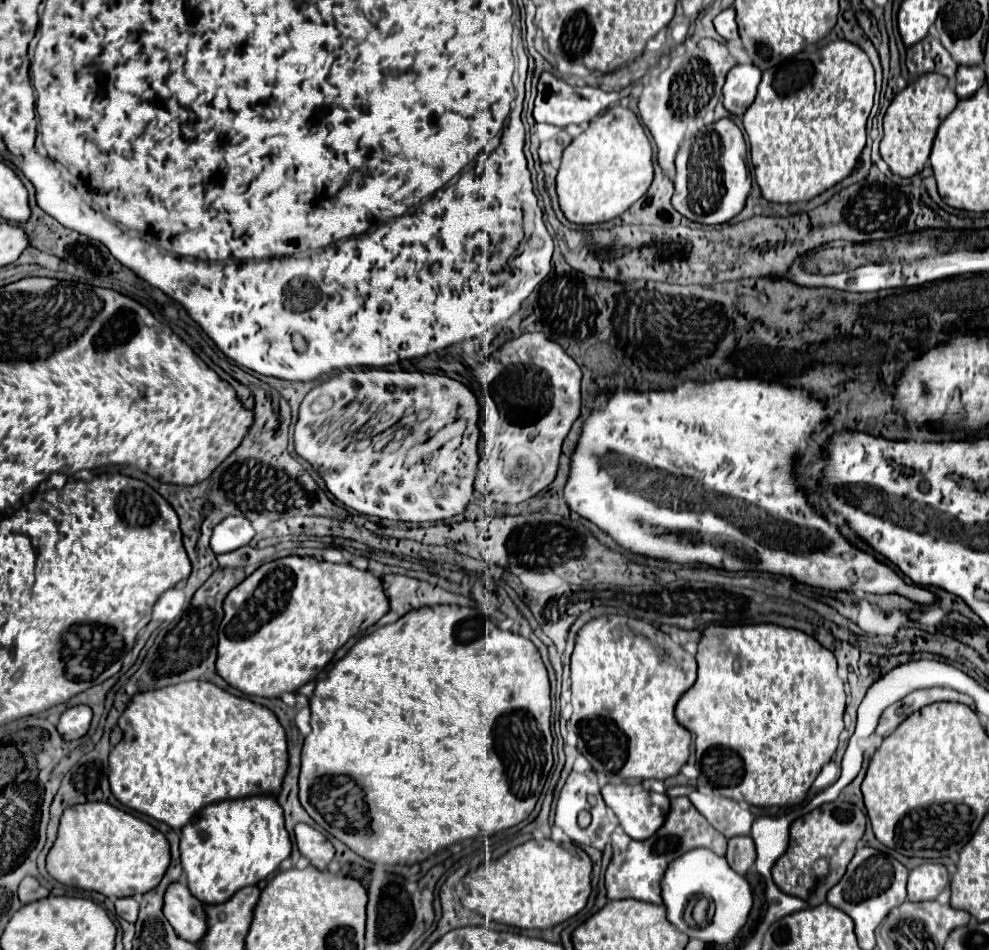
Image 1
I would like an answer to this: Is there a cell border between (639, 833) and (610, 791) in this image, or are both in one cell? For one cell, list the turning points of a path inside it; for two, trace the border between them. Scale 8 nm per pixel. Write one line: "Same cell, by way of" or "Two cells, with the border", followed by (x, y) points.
Same cell, by way of (636, 830)

